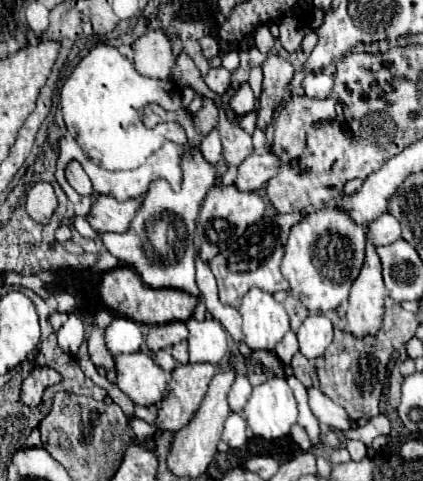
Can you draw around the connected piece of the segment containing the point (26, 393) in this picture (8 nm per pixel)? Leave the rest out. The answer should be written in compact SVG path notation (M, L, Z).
M35 367L31 375L21 385L21 403L29 407L37 407L43 399L43 393L47 387L57 385L61 381L61 375L51 367Z

